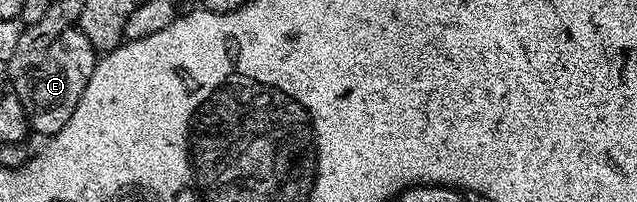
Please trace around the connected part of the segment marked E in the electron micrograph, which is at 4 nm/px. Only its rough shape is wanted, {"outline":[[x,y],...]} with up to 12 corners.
{"outline":[[75,26],[17,77],[31,133],[72,118],[99,59]]}

